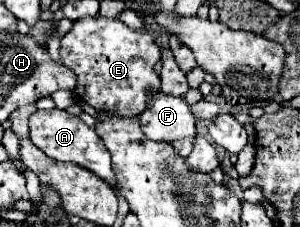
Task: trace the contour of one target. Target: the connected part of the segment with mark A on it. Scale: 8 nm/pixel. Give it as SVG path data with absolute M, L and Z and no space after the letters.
M59 108L37 110L29 116L29 138L49 158L79 164L113 186L111 155L107 152L103 140L97 136L97 132L91 126L87 126L85 122L81 122L79 116L67 114L65 110L59 110Z

